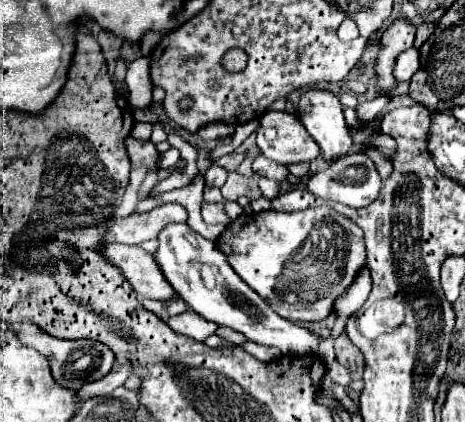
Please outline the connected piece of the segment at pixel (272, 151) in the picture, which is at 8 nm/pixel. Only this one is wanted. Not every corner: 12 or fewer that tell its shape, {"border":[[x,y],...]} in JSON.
{"border":[[284,111],[260,117],[256,143],[280,165],[320,155],[304,125]]}

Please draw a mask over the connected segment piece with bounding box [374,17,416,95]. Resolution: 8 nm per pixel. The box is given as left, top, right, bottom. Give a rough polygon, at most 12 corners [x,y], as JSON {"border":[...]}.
{"border":[[396,19],[380,37],[374,65],[380,93],[392,95],[396,57],[412,47],[416,27]]}

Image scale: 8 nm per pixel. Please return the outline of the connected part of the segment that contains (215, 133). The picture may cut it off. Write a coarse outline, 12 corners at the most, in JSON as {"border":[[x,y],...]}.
{"border":[[212,123],[200,127],[202,139],[226,139],[234,127],[226,123]]}

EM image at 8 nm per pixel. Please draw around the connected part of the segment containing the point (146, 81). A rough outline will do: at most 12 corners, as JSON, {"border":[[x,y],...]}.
{"border":[[150,61],[128,65],[125,83],[130,105],[146,109],[152,103]]}

